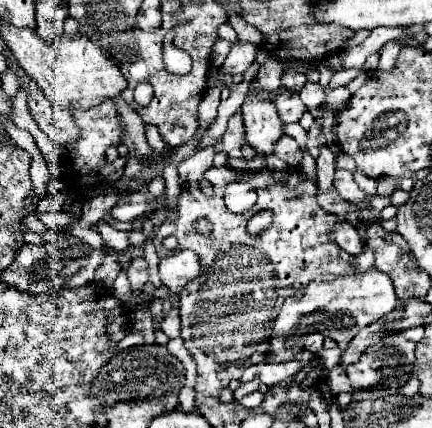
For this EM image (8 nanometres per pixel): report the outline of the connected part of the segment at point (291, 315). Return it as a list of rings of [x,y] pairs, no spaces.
[[[370,268],[368,272],[362,274],[352,274],[352,276],[334,276],[328,278],[326,282],[310,282],[306,286],[306,292],[296,300],[296,298],[286,298],[286,302],[280,308],[280,316],[276,318],[273,327],[273,336],[270,340],[272,344],[272,352],[268,354],[266,362],[268,364],[276,364],[276,362],[290,362],[294,360],[294,350],[292,348],[292,338],[308,334],[312,331],[320,331],[321,333],[334,328],[348,328],[354,326],[370,326],[372,322],[380,320],[384,314],[392,312],[396,306],[398,298],[392,286],[392,280],[376,270]]]

